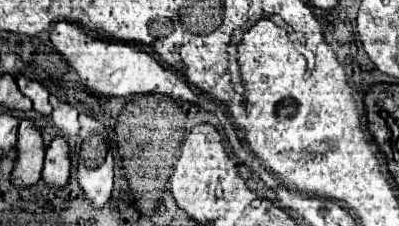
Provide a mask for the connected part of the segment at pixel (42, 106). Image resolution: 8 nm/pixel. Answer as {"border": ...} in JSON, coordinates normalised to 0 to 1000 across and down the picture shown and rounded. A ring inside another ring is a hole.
{"border":[[[55,327],[40,336],[40,363],[45,363],[50,407],[60,407],[85,451],[90,496],[100,496],[100,504],[125,504],[130,496],[130,469],[120,451],[120,398],[100,363],[75,354],[75,345],[55,336]]]}

